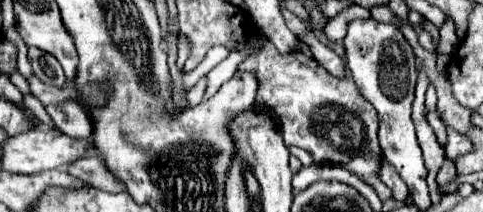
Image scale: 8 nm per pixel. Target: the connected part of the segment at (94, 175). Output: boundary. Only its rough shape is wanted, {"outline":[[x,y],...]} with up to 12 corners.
{"outline":[[99,153],[67,167],[71,175],[87,179],[109,193],[127,187],[107,169]]}

